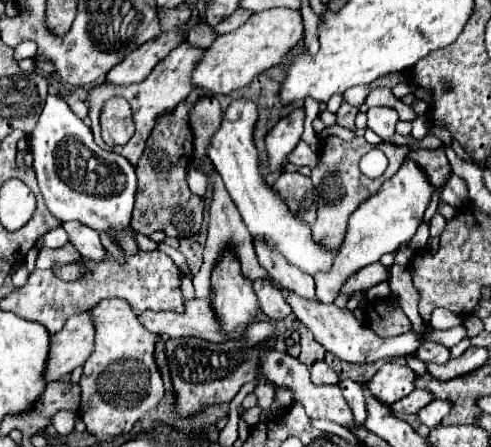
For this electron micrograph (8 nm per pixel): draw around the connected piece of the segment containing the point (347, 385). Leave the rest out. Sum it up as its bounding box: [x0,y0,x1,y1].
[339,378,367,422]

